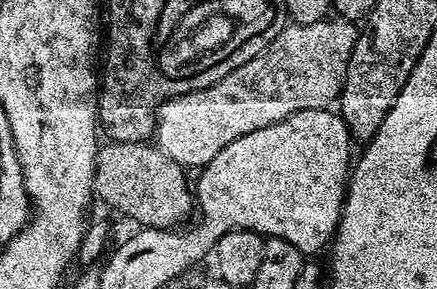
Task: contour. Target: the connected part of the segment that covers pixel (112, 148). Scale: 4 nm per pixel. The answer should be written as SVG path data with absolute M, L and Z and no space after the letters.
M110 142L103 145L98 151L98 159L96 160L96 172L94 173L94 193L100 199L103 198L108 205L114 210L119 210L126 218L131 218L134 222L139 222L137 225L142 228L149 228L151 230L165 230L169 231L171 228L178 228L182 221L190 214L190 209L195 209L196 198L192 193L192 186L186 183L187 171L176 160L172 160L169 156L162 153L157 145L147 144L146 142Z

